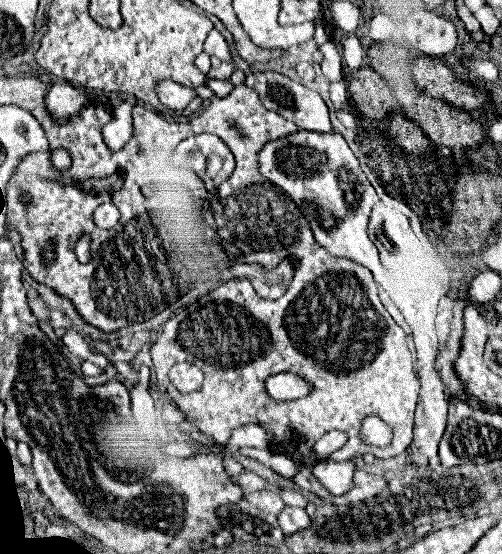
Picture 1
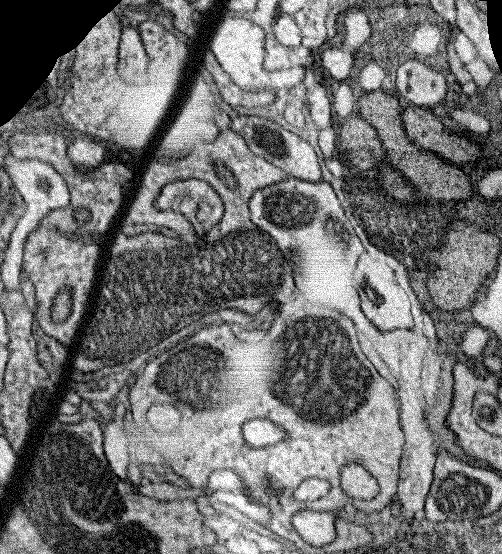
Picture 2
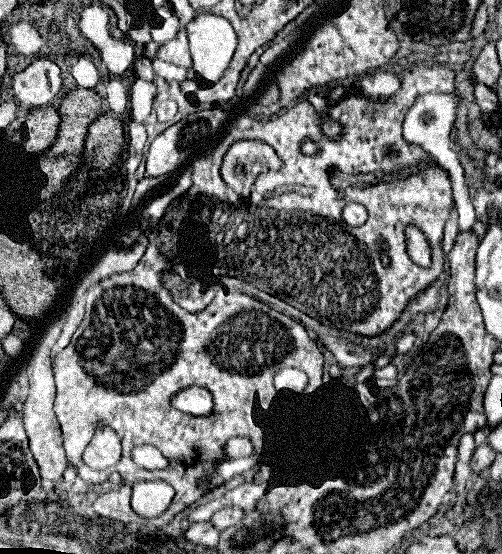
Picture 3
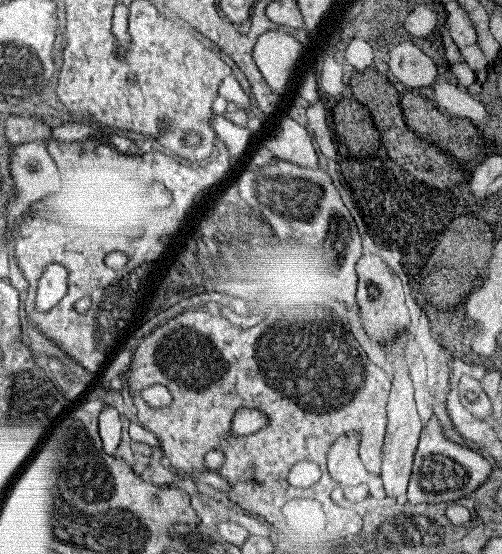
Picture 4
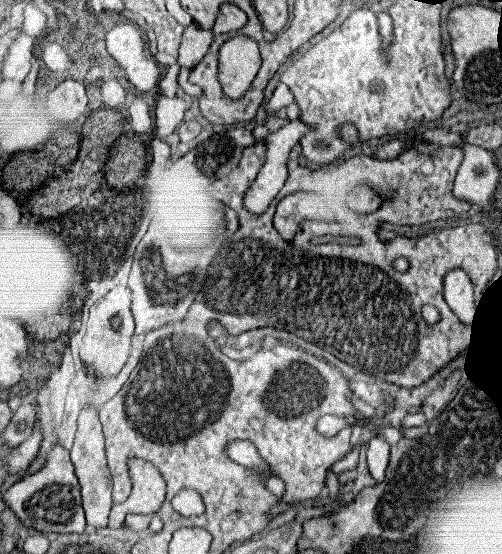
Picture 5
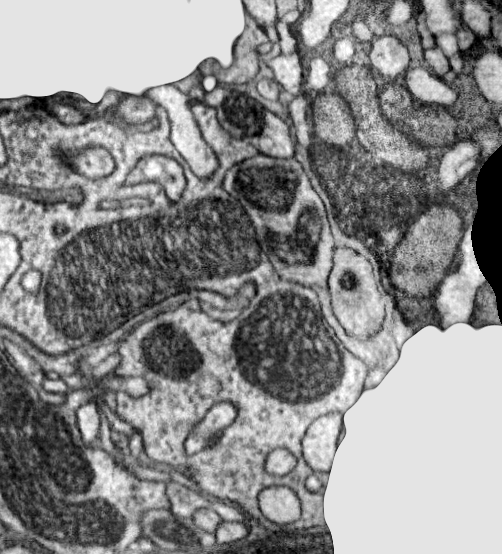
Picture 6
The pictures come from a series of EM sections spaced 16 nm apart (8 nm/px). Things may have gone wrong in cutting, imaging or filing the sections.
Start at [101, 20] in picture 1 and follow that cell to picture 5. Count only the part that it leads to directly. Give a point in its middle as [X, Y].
[384, 18]

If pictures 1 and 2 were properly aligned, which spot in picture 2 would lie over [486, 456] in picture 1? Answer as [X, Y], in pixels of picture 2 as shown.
[473, 513]

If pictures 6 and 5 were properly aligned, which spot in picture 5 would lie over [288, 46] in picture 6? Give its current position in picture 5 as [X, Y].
[168, 88]

